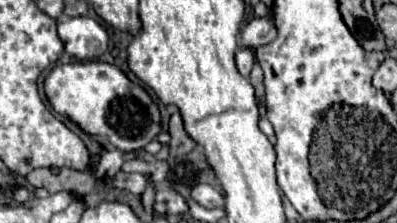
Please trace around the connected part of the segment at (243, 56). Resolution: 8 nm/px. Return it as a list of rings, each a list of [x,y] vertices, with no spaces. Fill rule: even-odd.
[[[240,48],[240,50],[236,52],[236,66],[238,66],[240,74],[248,78],[248,76],[250,76],[250,70],[252,70],[252,64],[254,64],[254,54],[252,54],[252,50]]]

